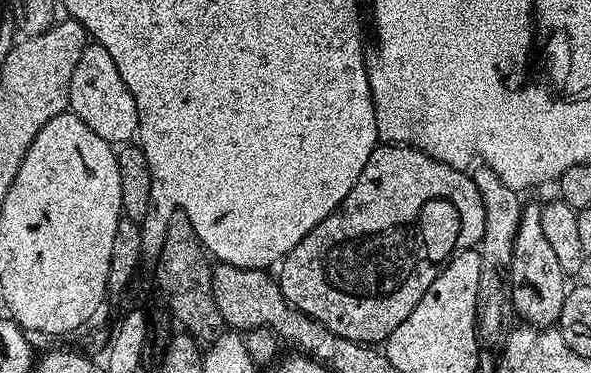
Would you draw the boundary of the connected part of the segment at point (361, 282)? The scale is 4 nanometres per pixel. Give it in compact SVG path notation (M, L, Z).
M378 144L371 152L371 156L367 156L367 164L363 167L363 172L359 172L359 180L355 180L355 188L351 188L351 192L347 192L347 196L337 205L337 209L333 213L328 214L319 224L315 224L315 228L311 228L311 232L307 232L307 236L303 236L303 240L299 240L299 244L295 244L295 248L291 248L289 255L281 259L279 263L281 291L285 299L296 310L314 318L337 337L362 344L381 344L391 336L391 332L395 332L395 328L399 328L399 324L403 324L403 320L407 320L407 316L411 316L411 312L415 312L415 304L419 304L419 300L423 300L423 292L427 292L427 288L431 288L441 267L454 254L458 253L459 247L462 245L460 242L466 238L469 241L466 243L477 244L483 234L483 197L466 171L455 168L451 164L443 164L443 160L435 160L424 154L422 150L416 150L414 146Z

